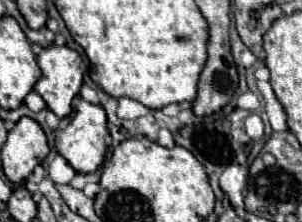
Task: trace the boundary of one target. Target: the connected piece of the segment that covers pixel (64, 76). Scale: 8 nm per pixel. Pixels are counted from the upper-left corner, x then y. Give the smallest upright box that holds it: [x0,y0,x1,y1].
[35,45,83,119]

